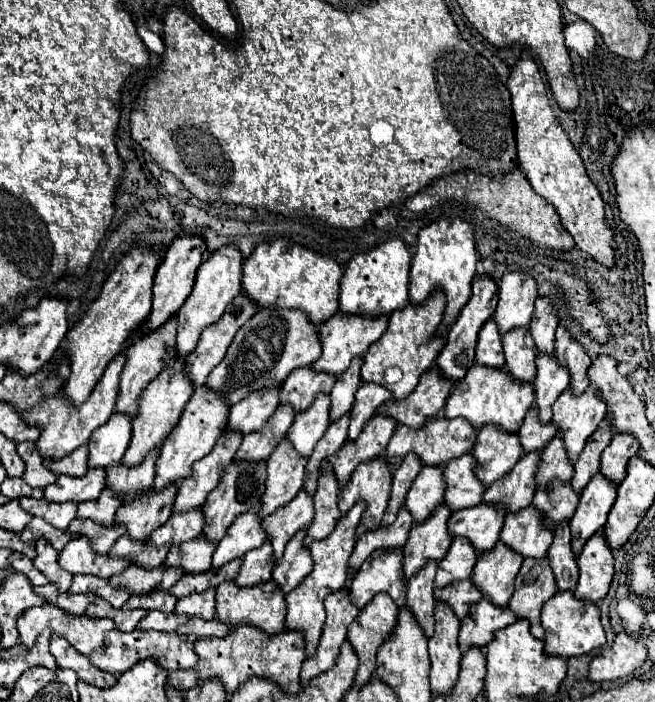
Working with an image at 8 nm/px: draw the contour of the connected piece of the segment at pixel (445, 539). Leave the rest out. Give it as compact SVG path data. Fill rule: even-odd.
M441 503L429 515L429 519L425 519L423 523L415 523L411 527L409 539L403 547L403 553L405 553L403 571L407 579L415 575L427 561L441 561L441 557L445 557L453 541L453 537L447 531L449 515L451 515L449 507Z

